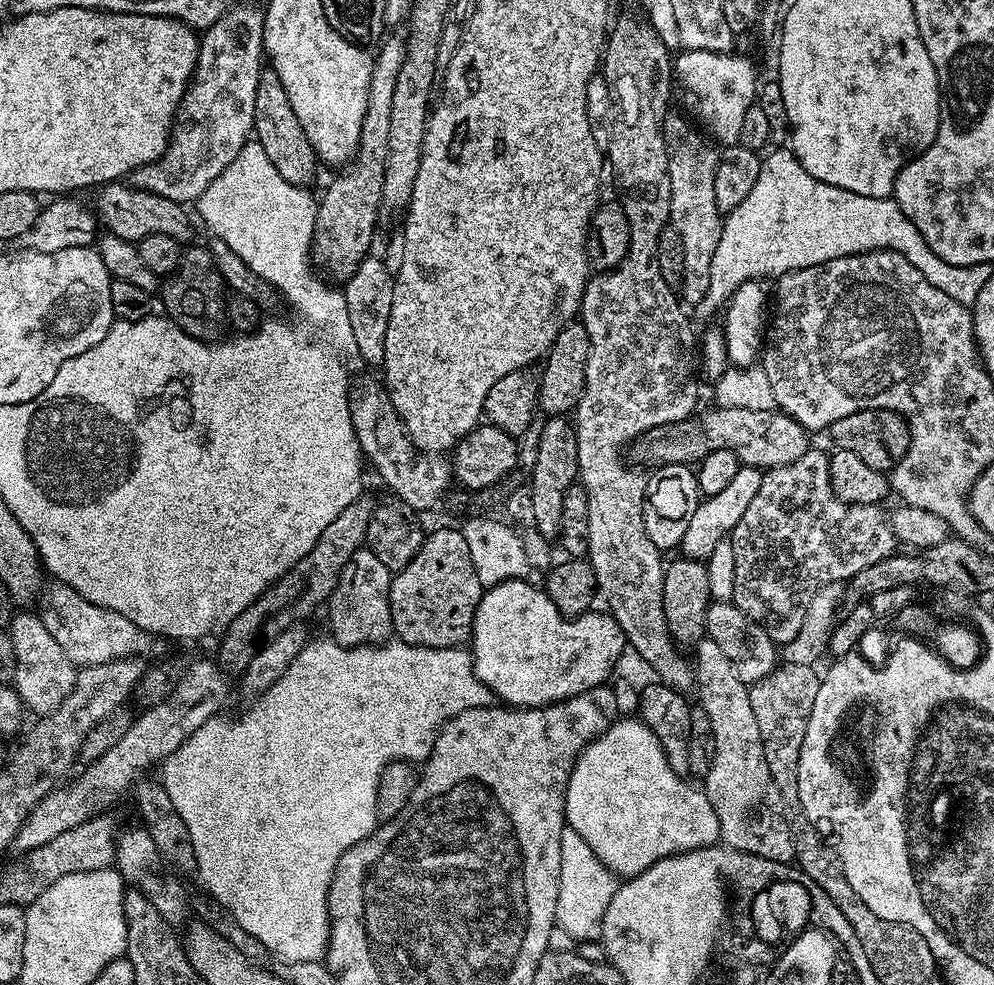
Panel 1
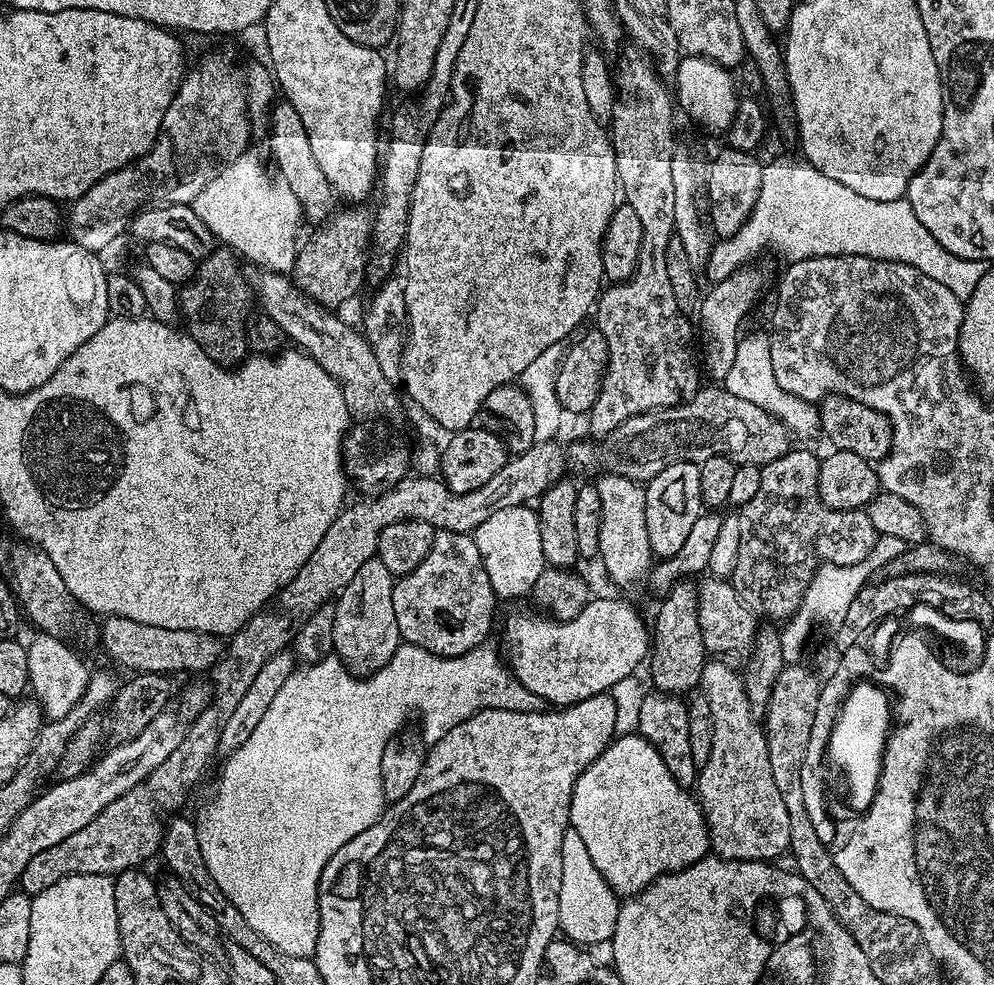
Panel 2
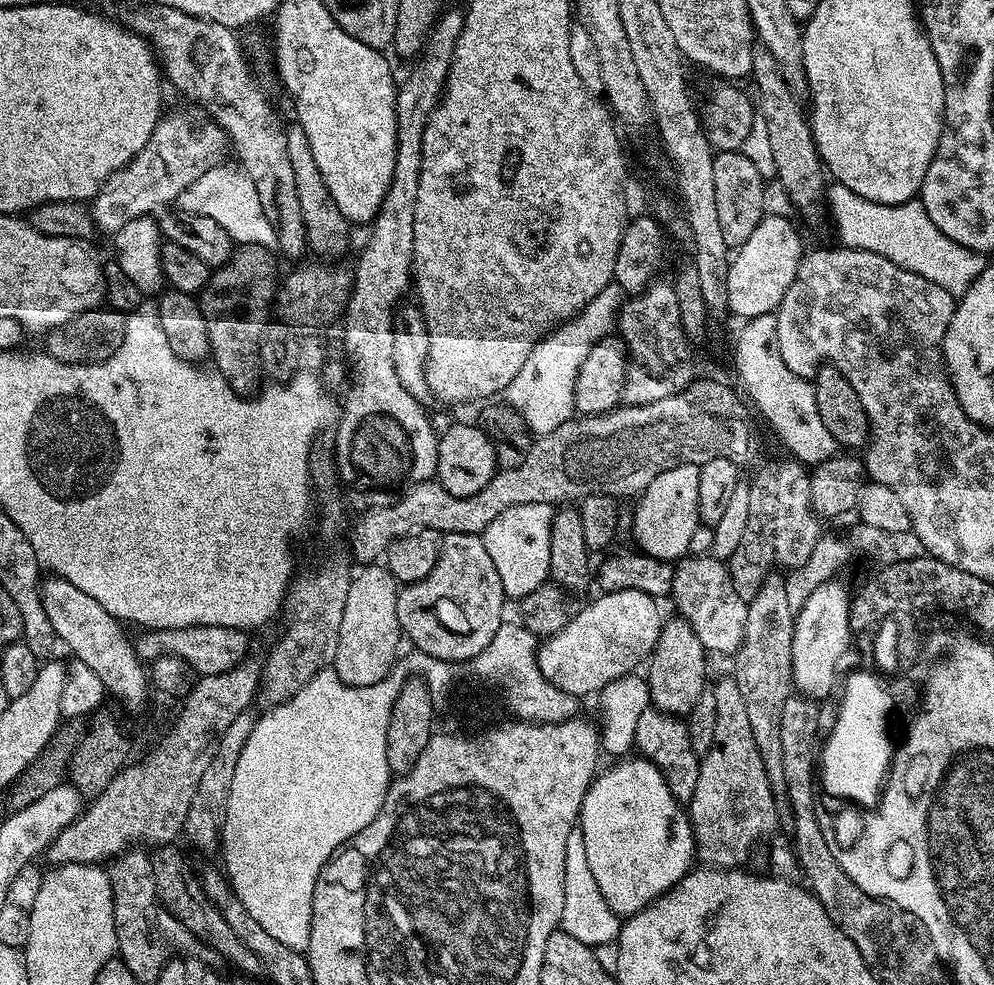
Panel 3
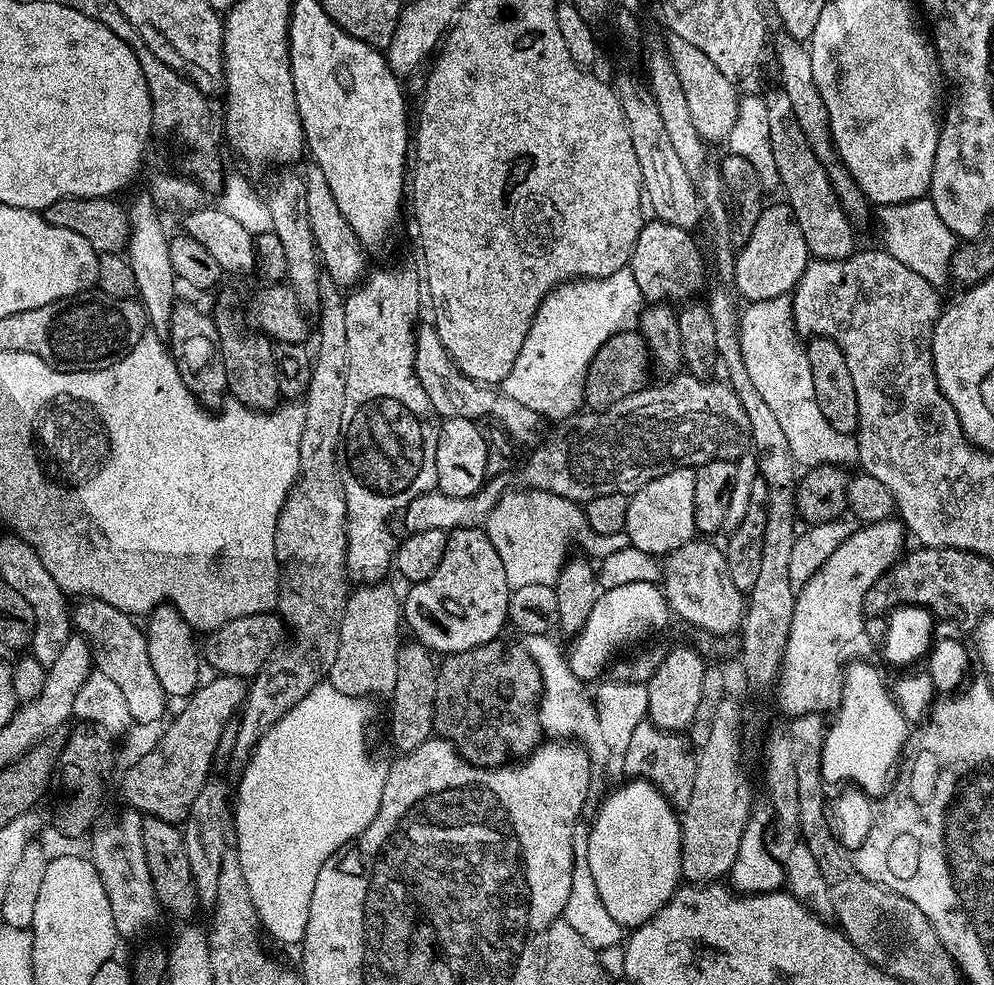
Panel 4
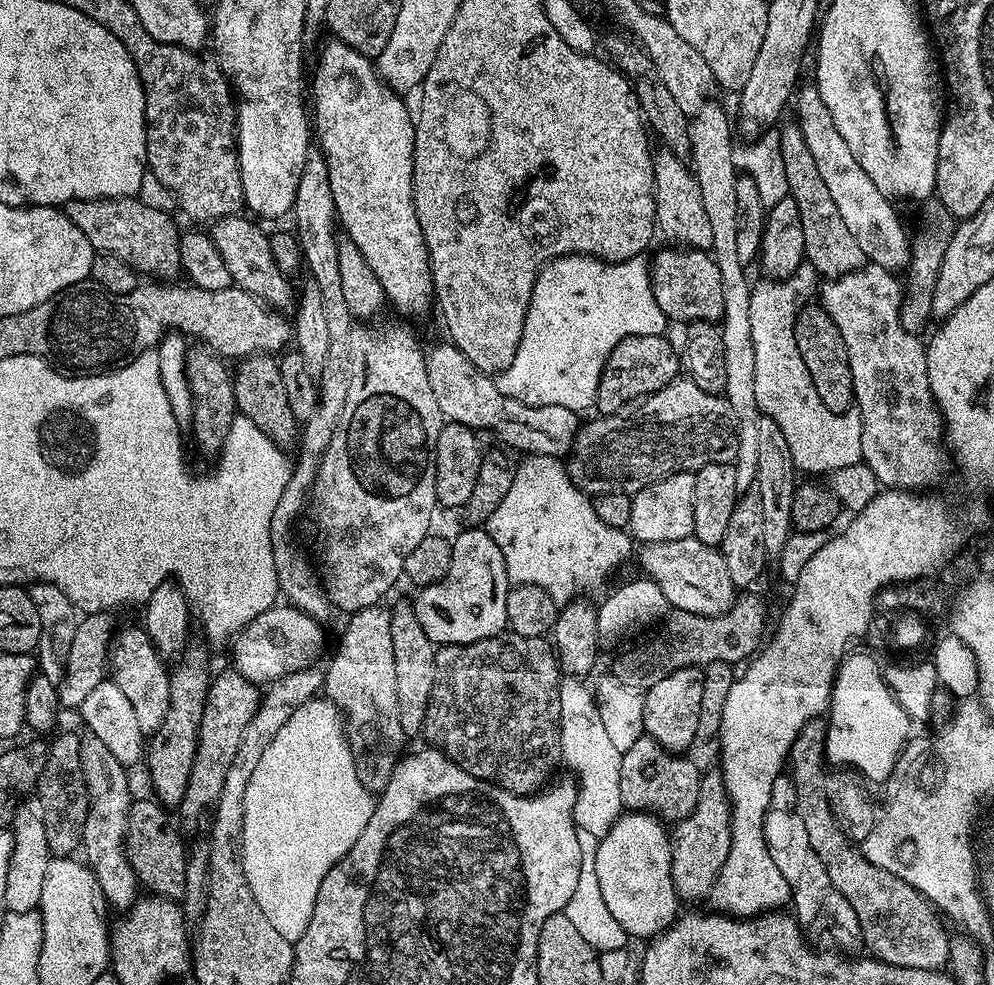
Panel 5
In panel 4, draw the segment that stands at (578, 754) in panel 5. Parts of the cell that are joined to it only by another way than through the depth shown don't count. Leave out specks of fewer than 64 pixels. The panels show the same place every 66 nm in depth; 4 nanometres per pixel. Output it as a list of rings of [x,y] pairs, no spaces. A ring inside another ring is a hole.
[[[533,636],[527,645],[528,653],[540,667],[542,695],[538,705],[540,727],[549,737],[580,741],[595,763],[600,764],[608,758],[609,751],[603,741],[600,729],[596,701],[585,684],[568,668],[567,659],[562,655],[562,648],[548,636]]]

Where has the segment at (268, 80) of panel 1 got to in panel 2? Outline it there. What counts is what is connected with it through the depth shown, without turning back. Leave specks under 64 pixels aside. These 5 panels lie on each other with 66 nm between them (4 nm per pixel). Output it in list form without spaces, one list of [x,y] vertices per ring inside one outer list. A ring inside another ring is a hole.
[[[286,102],[273,103],[272,111],[268,117],[268,148],[276,159],[276,168],[280,171],[279,179],[285,188],[289,188],[298,198],[303,219],[319,226],[332,217],[338,204],[338,197],[333,192],[330,182],[326,182],[326,174],[318,166],[314,159],[314,153],[310,146],[310,137],[306,135],[306,126],[302,126],[302,118],[298,118],[298,110]]]

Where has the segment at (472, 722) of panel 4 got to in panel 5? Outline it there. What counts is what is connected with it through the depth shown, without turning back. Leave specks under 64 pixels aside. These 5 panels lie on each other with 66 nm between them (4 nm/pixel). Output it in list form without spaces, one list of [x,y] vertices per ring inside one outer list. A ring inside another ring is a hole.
[[[505,630],[499,636],[482,638],[478,642],[469,644],[445,644],[436,649],[436,673],[434,674],[434,690],[430,690],[430,702],[426,710],[423,739],[431,747],[439,748],[444,755],[450,757],[466,774],[474,774],[474,778],[485,780],[487,784],[496,784],[515,796],[527,796],[535,793],[540,784],[552,772],[552,767],[558,762],[558,749],[560,748],[560,685],[562,673],[558,657],[553,645],[543,636],[523,636],[511,630]]]

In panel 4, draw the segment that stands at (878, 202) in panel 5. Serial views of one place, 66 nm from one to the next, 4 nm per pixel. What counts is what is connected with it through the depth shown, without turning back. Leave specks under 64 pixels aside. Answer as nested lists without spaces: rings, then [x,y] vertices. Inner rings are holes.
[[[785,34],[778,36],[776,60],[780,66],[779,87],[786,94],[786,98],[790,98],[790,107],[794,109],[794,115],[798,117],[798,123],[802,125],[802,130],[806,130],[806,142],[810,142],[810,150],[814,150],[818,162],[827,166],[828,177],[836,192],[836,197],[840,200],[840,205],[843,206],[849,217],[857,218],[856,216],[863,214],[866,201],[855,178],[848,173],[848,169],[843,164],[837,162],[836,146],[832,142],[832,131],[828,128],[826,102],[822,102],[822,94],[818,94],[818,82],[814,82],[811,51],[794,37]]]

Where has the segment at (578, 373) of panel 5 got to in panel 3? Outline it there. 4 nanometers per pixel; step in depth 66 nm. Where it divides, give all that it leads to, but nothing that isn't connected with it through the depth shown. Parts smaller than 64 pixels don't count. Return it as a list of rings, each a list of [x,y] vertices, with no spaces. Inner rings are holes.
[[[615,286],[603,288],[581,312],[553,328],[530,350],[526,362],[522,362],[522,368],[514,374],[514,382],[510,382],[506,389],[506,402],[522,414],[529,432],[545,436],[550,434],[550,430],[558,430],[562,422],[573,419],[576,412],[574,382],[578,370],[586,354],[590,354],[595,344],[613,331],[621,303],[621,289]]]

